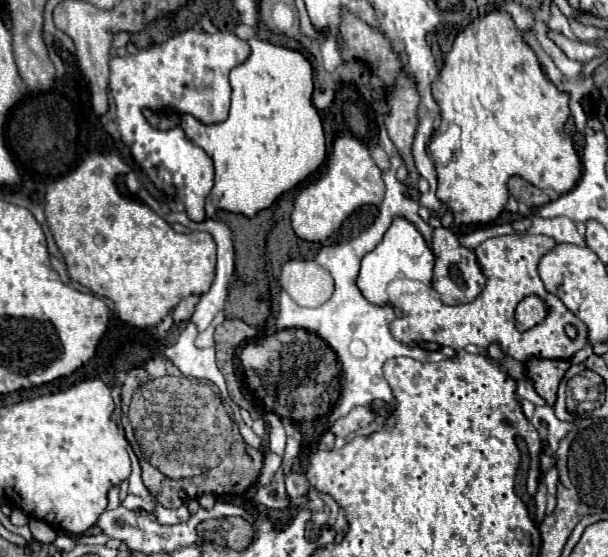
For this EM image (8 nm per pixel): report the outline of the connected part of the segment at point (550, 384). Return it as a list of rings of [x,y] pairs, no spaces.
[[[537,357],[525,361],[525,373],[531,379],[535,391],[545,399],[547,405],[555,403],[559,381],[567,369],[569,369],[569,361],[553,361],[553,359],[537,359]]]

